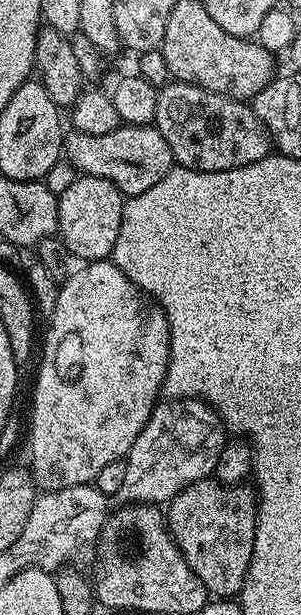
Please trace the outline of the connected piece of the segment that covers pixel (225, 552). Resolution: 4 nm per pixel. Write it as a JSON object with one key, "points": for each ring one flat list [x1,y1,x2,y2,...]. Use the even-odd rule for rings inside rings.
{"points":[[207,478,176,493,165,505,164,515,170,537,207,593,218,598,237,597,252,562,254,531,258,521,255,489,246,484,222,484]]}

